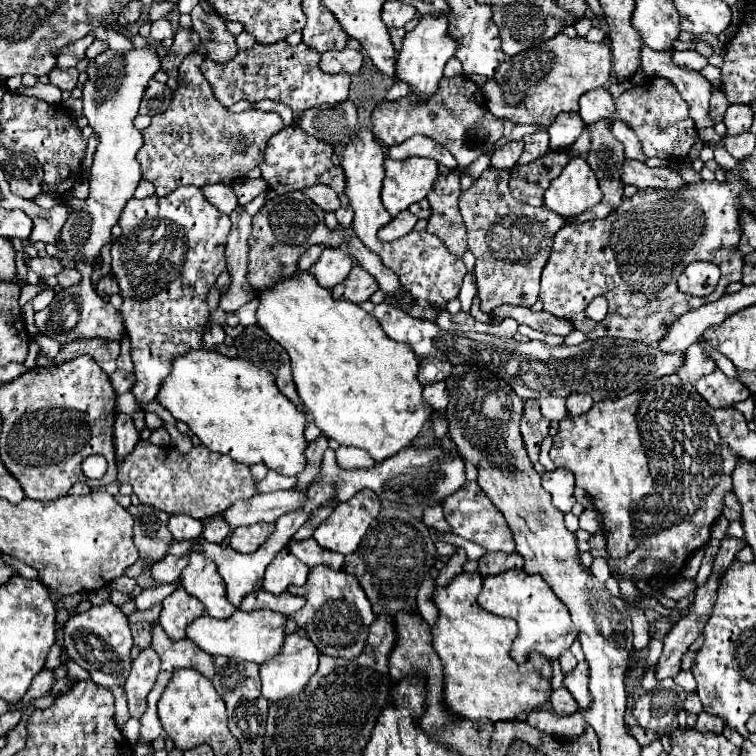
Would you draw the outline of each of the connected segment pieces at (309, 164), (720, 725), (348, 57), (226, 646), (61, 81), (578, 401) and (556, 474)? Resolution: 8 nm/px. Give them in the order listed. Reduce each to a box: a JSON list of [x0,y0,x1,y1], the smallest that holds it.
[[259,125,345,195],[697,713,725,733],[319,47,363,73],[187,609,287,665],[49,67,79,91],[565,393,593,415],[543,469,575,513]]

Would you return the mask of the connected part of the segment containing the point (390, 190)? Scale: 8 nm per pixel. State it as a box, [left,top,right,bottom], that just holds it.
[381,157,439,217]

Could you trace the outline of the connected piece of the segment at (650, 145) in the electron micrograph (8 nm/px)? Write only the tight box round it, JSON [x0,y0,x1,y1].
[607,77,697,159]

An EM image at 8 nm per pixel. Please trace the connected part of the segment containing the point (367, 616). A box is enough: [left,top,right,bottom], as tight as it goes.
[289,565,375,659]

